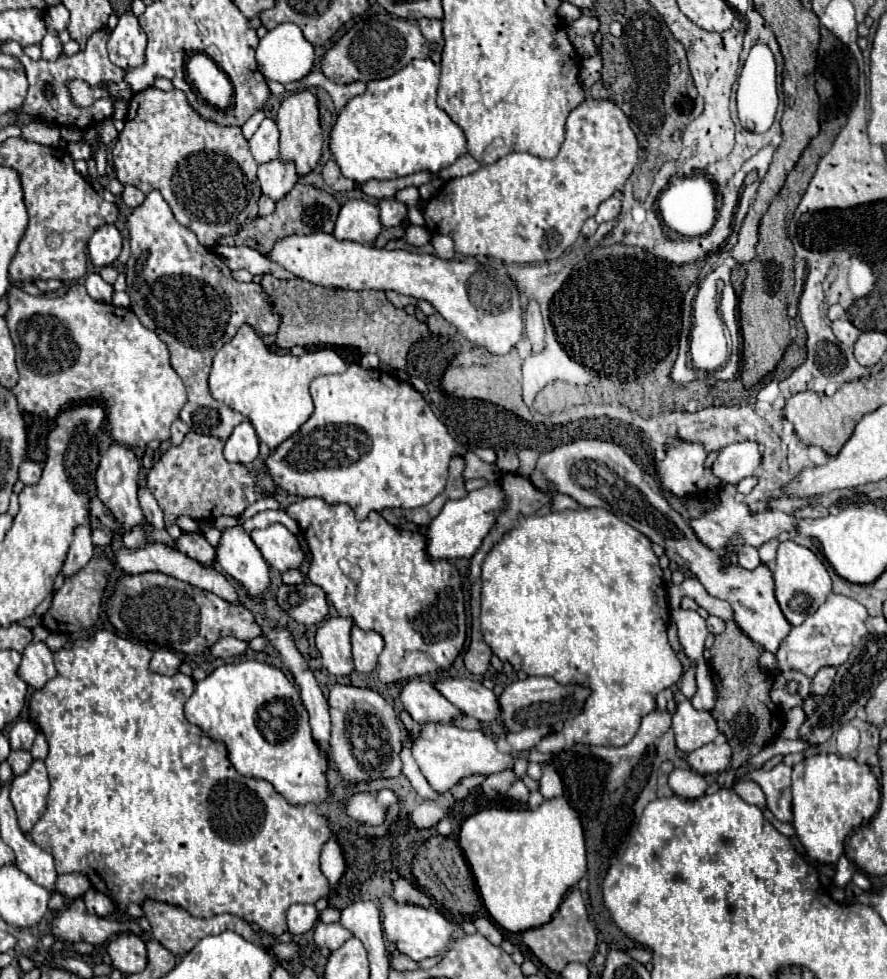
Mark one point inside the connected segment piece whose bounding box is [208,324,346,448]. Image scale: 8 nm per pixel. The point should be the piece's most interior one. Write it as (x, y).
(270, 389)

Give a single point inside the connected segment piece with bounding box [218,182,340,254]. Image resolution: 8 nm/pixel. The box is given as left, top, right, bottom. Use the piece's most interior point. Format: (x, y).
(305, 209)

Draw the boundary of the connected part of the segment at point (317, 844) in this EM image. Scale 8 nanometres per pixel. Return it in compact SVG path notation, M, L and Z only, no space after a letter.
M98 630L92 638L76 638L70 646L60 648L60 650L54 652L54 664L56 664L56 670L58 670L56 678L52 678L50 682L46 682L44 688L34 690L34 694L32 694L32 698L30 698L30 720L40 728L40 732L42 732L42 734L46 736L46 740L48 740L48 756L46 756L44 764L46 764L48 774L50 774L50 794L48 794L46 810L44 810L42 818L34 824L30 836L32 836L32 840L34 840L40 848L44 848L46 852L52 850L52 856L54 856L54 860L56 860L56 870L58 870L58 874L74 874L74 872L84 874L84 876L90 880L90 884L92 884L94 890L106 894L106 896L116 904L116 912L126 912L128 904L142 904L144 900L152 898L152 900L164 902L164 904L172 904L172 906L184 908L186 912L190 912L190 914L196 916L196 918L212 918L212 916L216 916L216 914L228 912L228 914L234 914L234 916L244 918L246 922L256 922L256 924L258 924L264 932L268 932L268 934L280 936L280 934L286 932L286 912L288 912L288 908L290 908L292 904L308 904L308 902L314 904L316 900L328 896L328 892L330 892L330 884L328 884L326 876L320 872L320 862L318 862L318 860L320 860L320 848L322 848L322 844L330 838L328 820L326 820L322 814L318 816L318 806L316 806L316 804L298 804L298 806L296 806L296 804L290 804L288 800L282 800L282 796L278 796L278 792L274 790L274 786L272 786L270 782L266 782L266 780L254 780L252 776L242 776L242 774L238 774L236 768L230 764L226 746L224 746L222 742L218 742L218 740L210 740L210 736L206 736L198 726L190 724L190 722L186 720L186 716L184 716L184 704L186 704L186 700L192 696L196 682L194 682L190 676L184 676L184 674L176 674L176 676L160 676L160 674L154 674L154 672L150 672L150 666L148 666L150 660L152 660L152 652L150 652L146 646L132 644L130 640L120 638L120 636L116 636L114 632L110 632L110 630Z

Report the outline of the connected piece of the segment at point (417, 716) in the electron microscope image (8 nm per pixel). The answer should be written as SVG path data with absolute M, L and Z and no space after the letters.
M410 678L402 682L400 702L404 710L414 718L414 722L452 722L458 712L430 682L420 678Z

